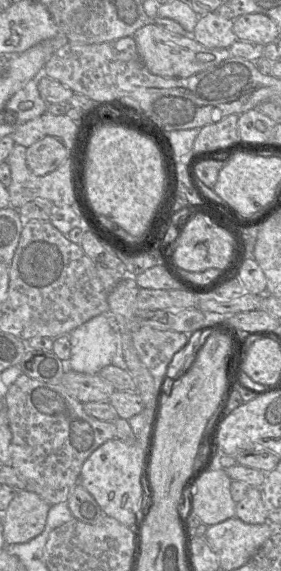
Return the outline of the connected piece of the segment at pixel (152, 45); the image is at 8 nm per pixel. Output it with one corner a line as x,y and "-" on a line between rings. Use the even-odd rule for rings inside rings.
154,22
138,29
133,38
146,68
152,74
165,78
188,78
218,65
230,57
237,57
231,55
229,48
205,47
197,42
192,35
173,34

